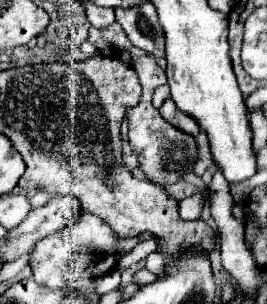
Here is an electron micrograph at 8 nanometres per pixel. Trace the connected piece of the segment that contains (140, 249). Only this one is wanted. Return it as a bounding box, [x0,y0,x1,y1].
[116,238,161,273]

